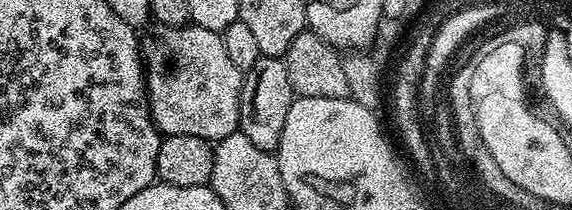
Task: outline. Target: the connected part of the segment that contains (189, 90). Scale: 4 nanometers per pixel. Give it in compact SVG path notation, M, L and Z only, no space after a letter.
M155 25L147 33L141 39L143 74L147 80L151 120L160 132L164 136L184 135L218 141L239 130L244 72L233 65L229 52L225 50L222 34L194 25Z

